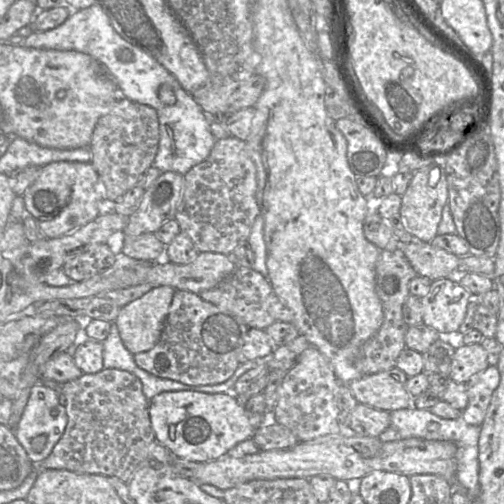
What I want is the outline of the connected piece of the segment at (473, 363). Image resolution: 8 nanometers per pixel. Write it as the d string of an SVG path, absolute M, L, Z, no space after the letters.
M480 343L461 345L455 349L449 378L454 382L466 384L488 366L487 353Z

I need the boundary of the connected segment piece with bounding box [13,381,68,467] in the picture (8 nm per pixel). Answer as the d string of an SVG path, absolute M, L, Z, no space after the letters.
M39 381L31 387L30 396L21 419L13 432L30 460L36 465L40 464L41 467L41 463L51 454L62 437L67 422L66 408L59 403L58 393Z

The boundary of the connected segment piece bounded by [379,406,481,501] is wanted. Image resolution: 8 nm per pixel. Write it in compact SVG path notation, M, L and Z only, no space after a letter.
M414 406L390 412L390 425L379 435L383 442L403 440L408 438L420 438L425 440L450 441L456 445L455 480L471 501L477 499L480 494L479 485L479 438L480 426L474 426L458 419L443 419L429 411L429 409L417 409Z

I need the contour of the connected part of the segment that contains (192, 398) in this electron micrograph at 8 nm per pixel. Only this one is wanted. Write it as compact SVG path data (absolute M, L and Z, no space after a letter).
M168 391L149 401L149 416L156 441L179 458L204 463L224 456L238 443L252 439L263 414L251 413L230 393Z

